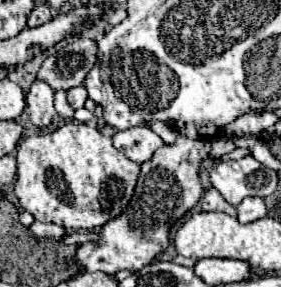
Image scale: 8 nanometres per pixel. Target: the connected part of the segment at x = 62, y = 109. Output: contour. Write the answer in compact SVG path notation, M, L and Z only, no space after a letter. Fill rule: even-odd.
M57 91L54 95L54 106L57 113L64 119L73 120L75 110L67 102L67 91Z

